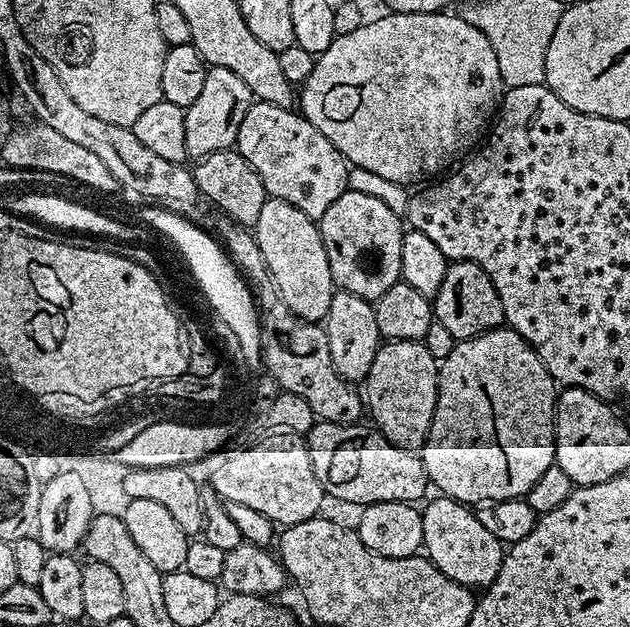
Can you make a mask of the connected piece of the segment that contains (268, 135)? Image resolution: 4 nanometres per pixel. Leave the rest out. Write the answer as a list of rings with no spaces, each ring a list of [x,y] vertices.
[[[264,100],[251,103],[248,114],[244,114],[244,122],[240,122],[236,150],[250,163],[252,170],[256,170],[256,174],[260,174],[260,182],[264,182],[267,197],[288,202],[292,206],[296,206],[296,210],[300,210],[309,216],[321,218],[324,210],[328,210],[328,206],[332,206],[332,202],[336,202],[336,198],[340,198],[340,194],[347,191],[348,161],[340,154],[340,150],[336,150],[336,146],[332,146],[332,142],[328,142],[328,138],[324,138],[324,134],[320,134],[320,130],[316,130],[316,126],[312,126],[312,122],[308,122],[303,118],[301,111],[281,108]]]

